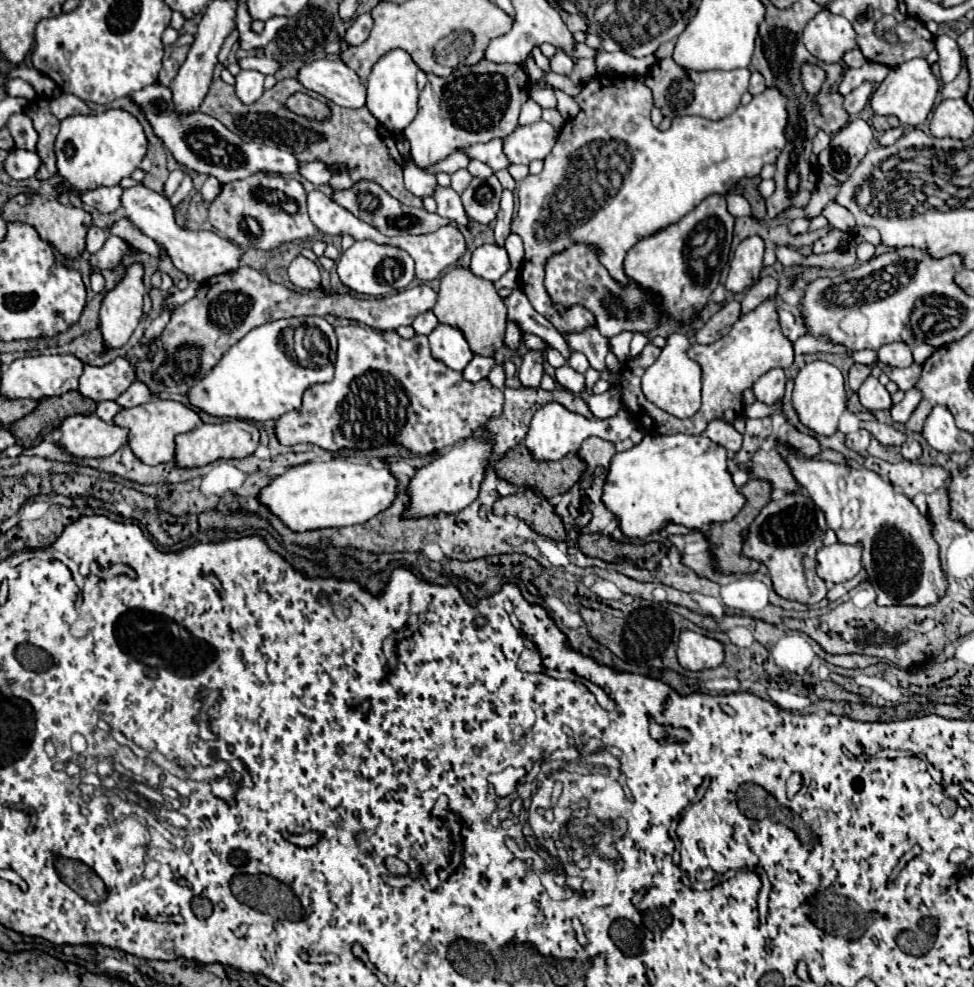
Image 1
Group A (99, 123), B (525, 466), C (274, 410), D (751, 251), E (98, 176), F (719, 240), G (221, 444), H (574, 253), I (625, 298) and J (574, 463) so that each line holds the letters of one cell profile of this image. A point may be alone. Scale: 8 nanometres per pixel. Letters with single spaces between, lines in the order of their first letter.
A E
B J
C
D
F
G
H I

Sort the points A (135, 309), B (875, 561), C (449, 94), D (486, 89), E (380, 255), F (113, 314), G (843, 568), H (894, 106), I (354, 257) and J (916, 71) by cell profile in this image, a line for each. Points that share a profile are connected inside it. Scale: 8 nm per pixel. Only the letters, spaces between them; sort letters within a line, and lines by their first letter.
A F
B
C D
E I
G
H J

